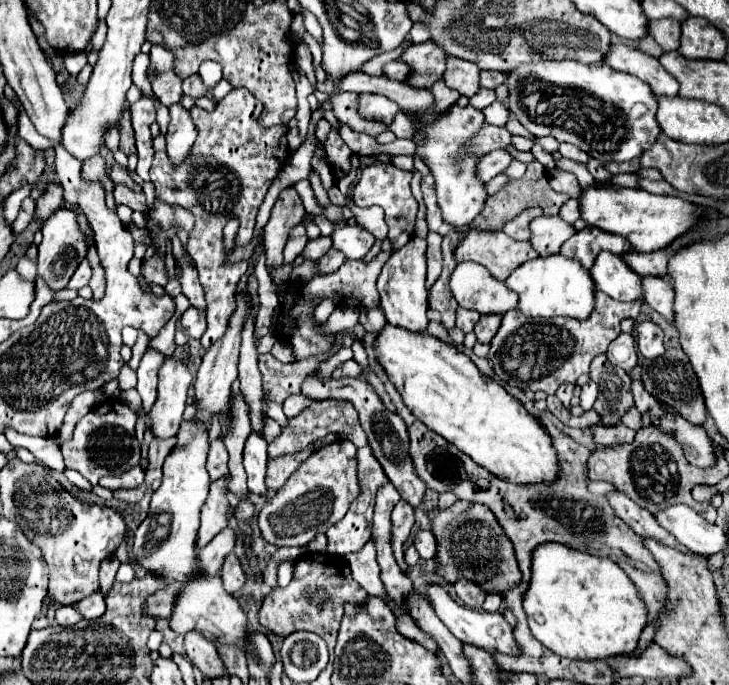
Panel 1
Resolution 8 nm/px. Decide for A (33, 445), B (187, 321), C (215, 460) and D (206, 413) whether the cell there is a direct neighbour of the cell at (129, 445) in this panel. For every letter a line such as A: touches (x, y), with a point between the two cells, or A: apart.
A: touches (62, 457)
B: apart
C: apart
D: apart

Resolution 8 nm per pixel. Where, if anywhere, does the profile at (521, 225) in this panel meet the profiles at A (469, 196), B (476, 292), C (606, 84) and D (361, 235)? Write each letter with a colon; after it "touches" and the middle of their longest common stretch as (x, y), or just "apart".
A: apart
B: apart
C: apart
D: apart

